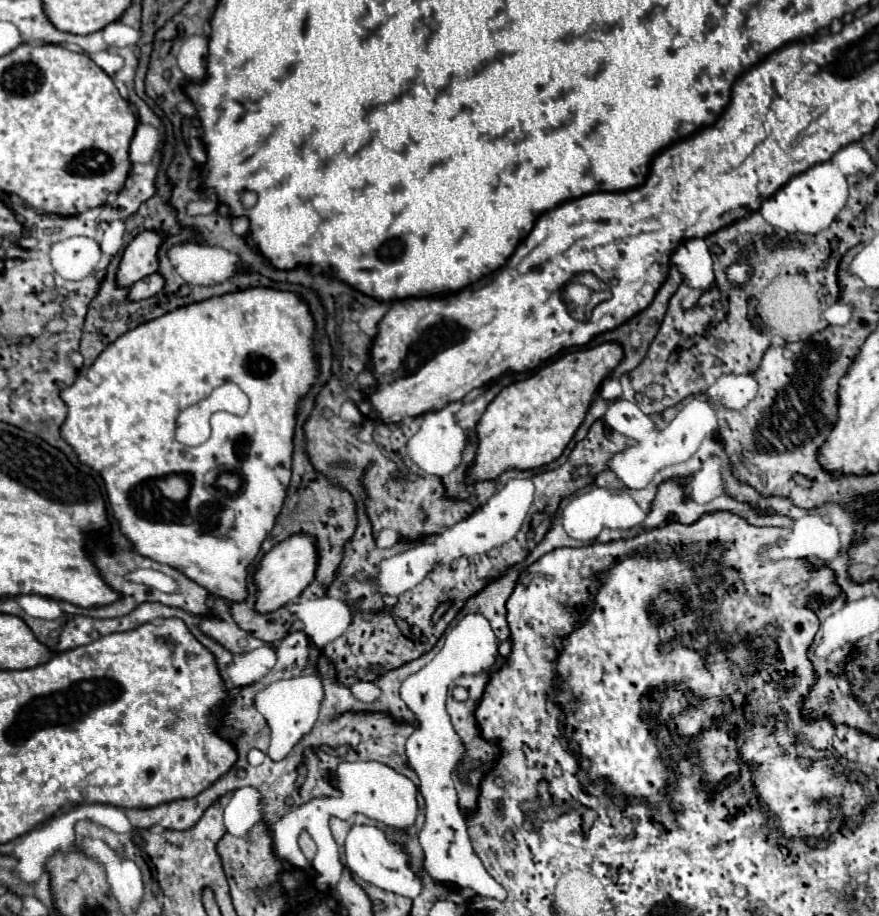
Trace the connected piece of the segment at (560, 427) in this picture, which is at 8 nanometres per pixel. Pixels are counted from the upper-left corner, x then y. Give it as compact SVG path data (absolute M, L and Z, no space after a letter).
M604 342L594 348L582 348L576 352L568 352L552 360L550 364L542 366L538 372L534 372L534 376L528 376L520 382L512 382L510 386L506 386L488 404L484 416L478 422L478 452L476 452L474 466L468 470L468 482L492 480L510 468L530 470L530 468L538 468L538 466L544 466L556 460L564 452L564 448L568 446L568 442L572 440L580 424L584 422L596 390L600 388L604 378L610 376L610 372L620 364L622 356L624 356L624 350L620 348L620 344Z

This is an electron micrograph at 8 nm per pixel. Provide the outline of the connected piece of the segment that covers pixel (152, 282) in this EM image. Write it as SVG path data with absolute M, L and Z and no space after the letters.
M154 272L152 276L146 276L144 280L138 280L136 284L132 284L128 298L130 298L130 300L150 298L150 296L154 296L156 292L160 292L160 288L164 288L164 278L162 278L158 272Z

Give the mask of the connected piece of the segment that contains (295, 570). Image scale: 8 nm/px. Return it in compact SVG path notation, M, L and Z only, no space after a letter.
M290 536L288 540L278 542L260 562L260 568L256 572L256 586L258 586L258 602L256 610L266 614L282 608L284 604L296 600L308 584L316 580L316 564L320 562L320 556L316 556L316 540L312 536Z

